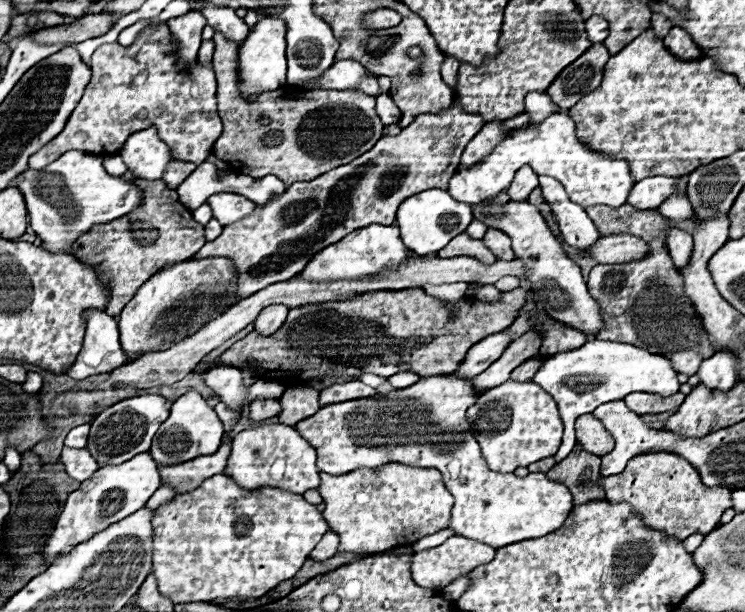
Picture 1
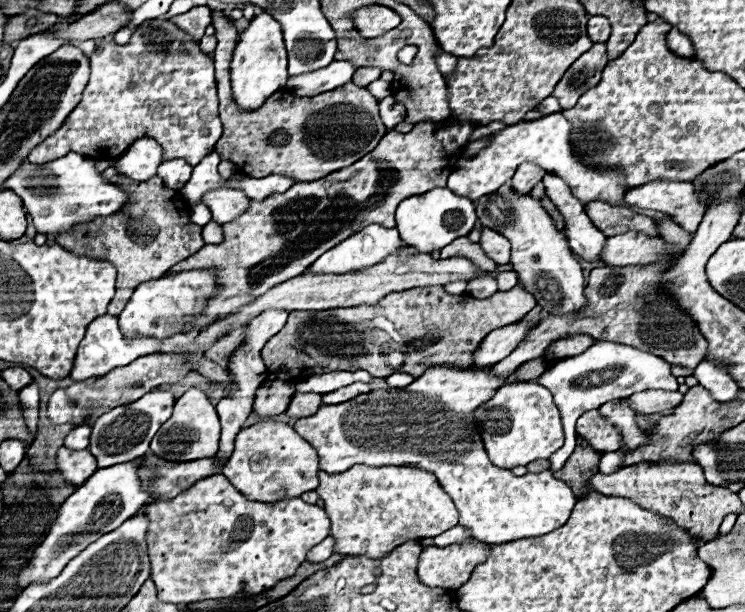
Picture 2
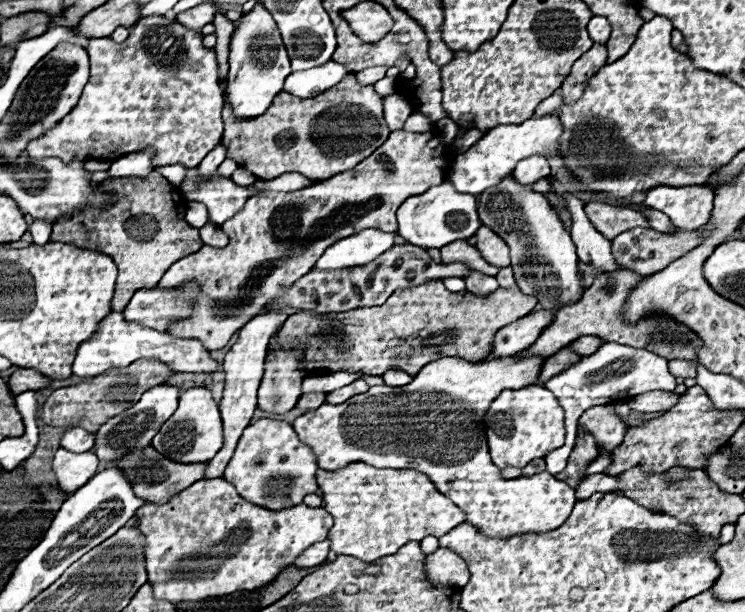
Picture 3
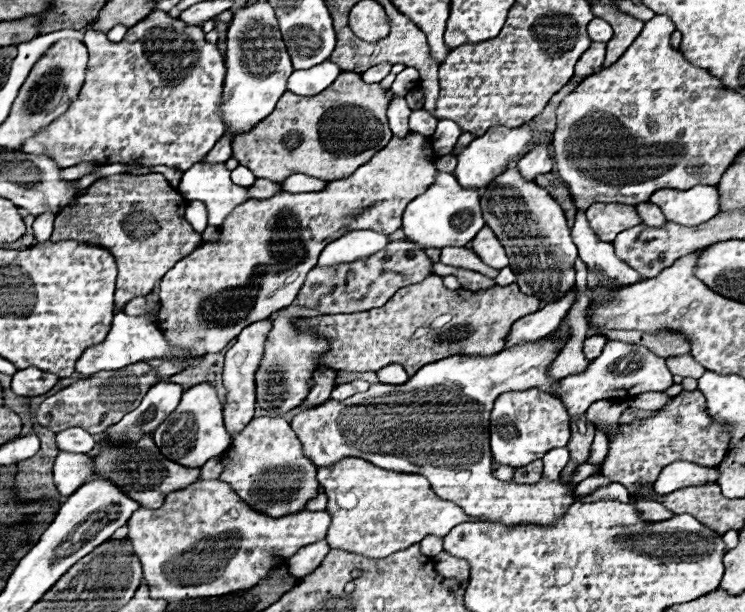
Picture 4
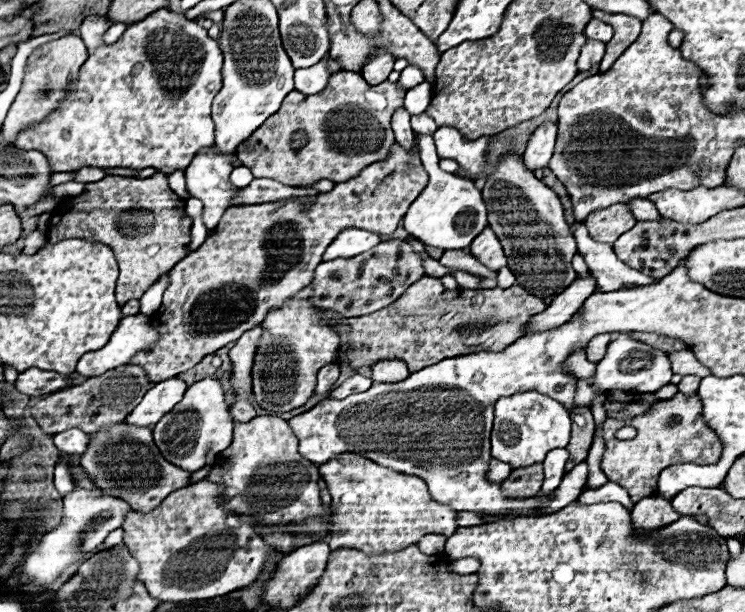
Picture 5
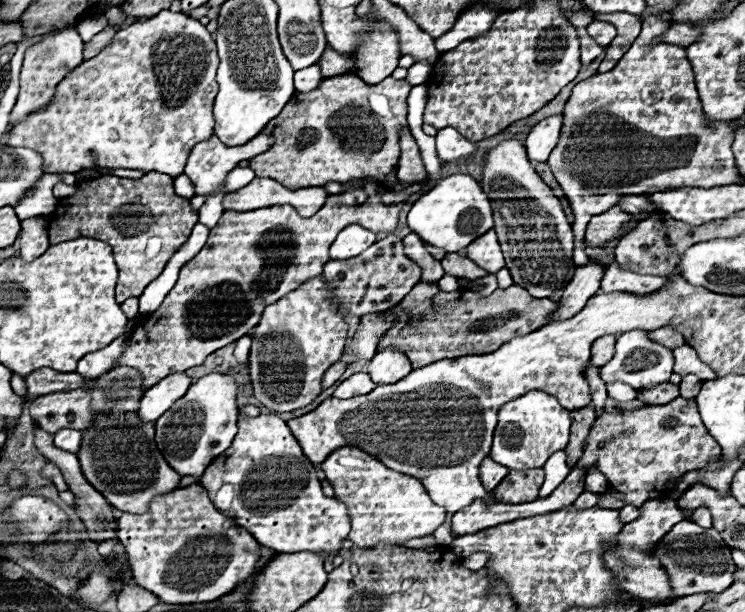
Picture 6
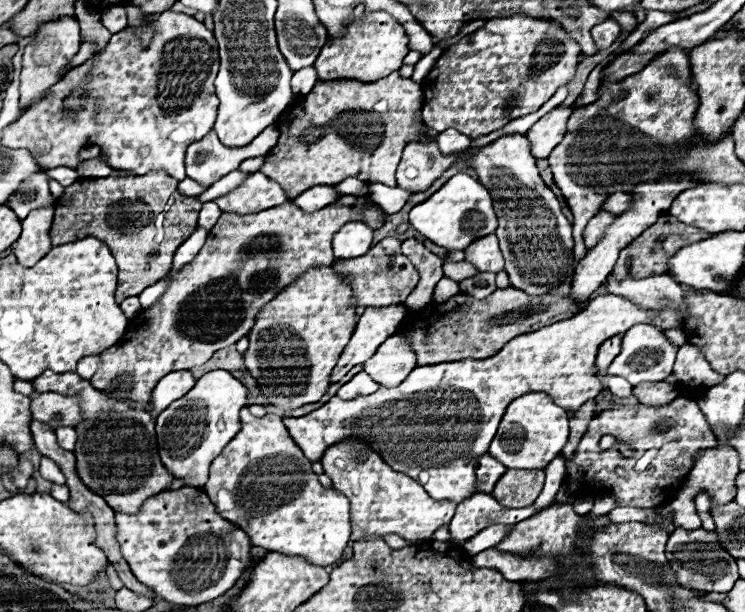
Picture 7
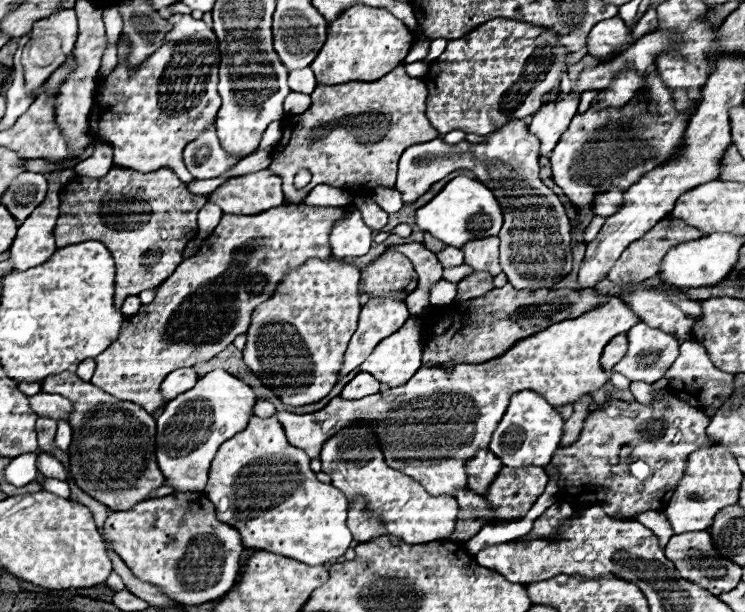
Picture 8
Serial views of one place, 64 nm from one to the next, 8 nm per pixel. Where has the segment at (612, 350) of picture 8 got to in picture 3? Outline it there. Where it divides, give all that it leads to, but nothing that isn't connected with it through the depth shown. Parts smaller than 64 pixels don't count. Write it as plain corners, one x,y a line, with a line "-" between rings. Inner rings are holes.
580,336
576,338
572,344
568,344
566,348
580,354
580,356
588,356
588,352
596,352
596,348
602,344
600,338
596,336

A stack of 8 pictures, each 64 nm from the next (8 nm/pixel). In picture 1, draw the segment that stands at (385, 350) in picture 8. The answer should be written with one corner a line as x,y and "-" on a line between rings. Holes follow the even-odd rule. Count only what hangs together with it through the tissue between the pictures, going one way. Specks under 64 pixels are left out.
398,372
396,376
390,376
388,380
390,380
390,384
392,384
394,388
408,388
408,386
416,384
420,378
422,378
422,376
418,376
416,372

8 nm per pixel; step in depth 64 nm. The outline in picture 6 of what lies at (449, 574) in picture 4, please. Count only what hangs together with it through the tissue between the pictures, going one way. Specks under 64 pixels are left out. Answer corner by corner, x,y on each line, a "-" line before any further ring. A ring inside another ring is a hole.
482,552
472,554
472,556
468,556
468,558
464,558
464,560
462,560
462,566
464,566
466,570
472,570
472,572
476,572
476,570
484,568
484,564
486,564
486,556
484,556

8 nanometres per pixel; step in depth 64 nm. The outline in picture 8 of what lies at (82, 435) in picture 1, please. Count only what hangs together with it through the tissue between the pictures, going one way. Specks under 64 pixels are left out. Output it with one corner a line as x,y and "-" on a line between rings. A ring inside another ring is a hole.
58,422
58,432
54,438
54,444
62,450
68,450
72,444
72,428
68,422

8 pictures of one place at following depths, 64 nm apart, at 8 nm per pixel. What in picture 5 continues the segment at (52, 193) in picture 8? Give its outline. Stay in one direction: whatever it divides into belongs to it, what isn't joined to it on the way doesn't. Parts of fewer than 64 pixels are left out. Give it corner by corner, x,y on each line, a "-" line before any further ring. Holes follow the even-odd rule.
36,230
36,232
32,232
32,234
28,234
28,236
24,238
24,254
38,252
40,246
44,246
44,244
46,244
46,238

